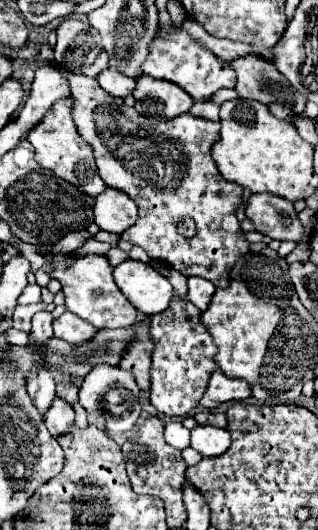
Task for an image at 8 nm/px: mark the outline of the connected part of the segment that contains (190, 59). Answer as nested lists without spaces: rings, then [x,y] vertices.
[[[175,25],[171,33],[165,33],[163,27],[159,27],[149,45],[149,55],[141,65],[141,73],[155,79],[177,83],[183,91],[187,91],[193,97],[193,101],[209,101],[219,89],[233,89],[237,85],[235,71],[227,61],[221,61],[205,45],[201,45],[187,31]]]

